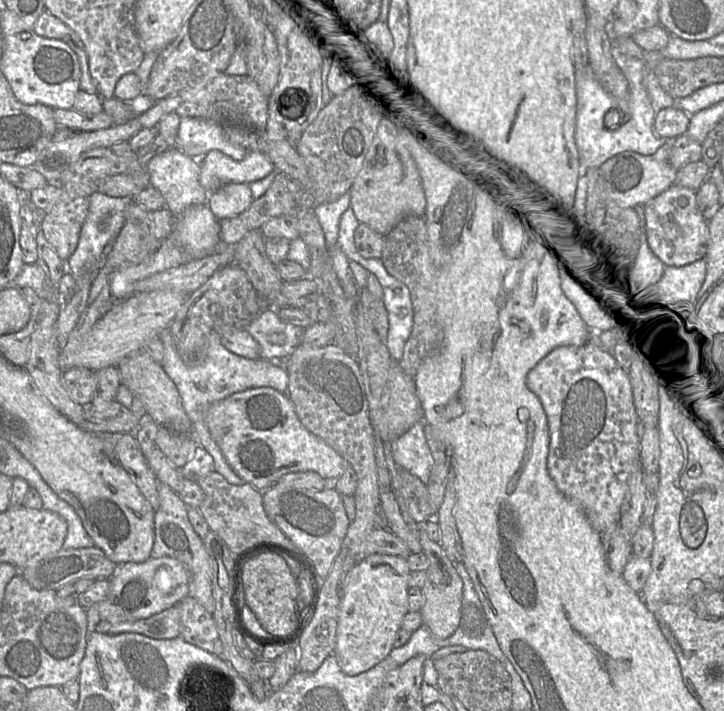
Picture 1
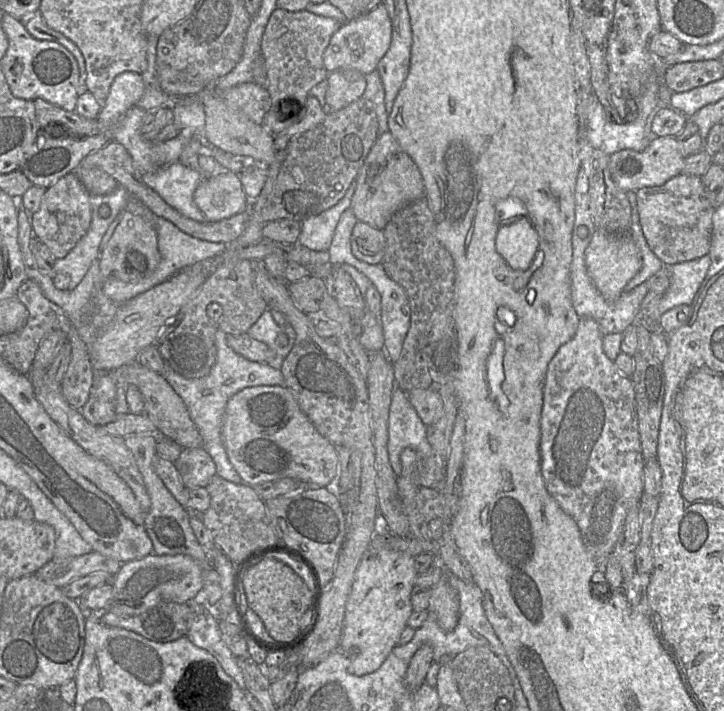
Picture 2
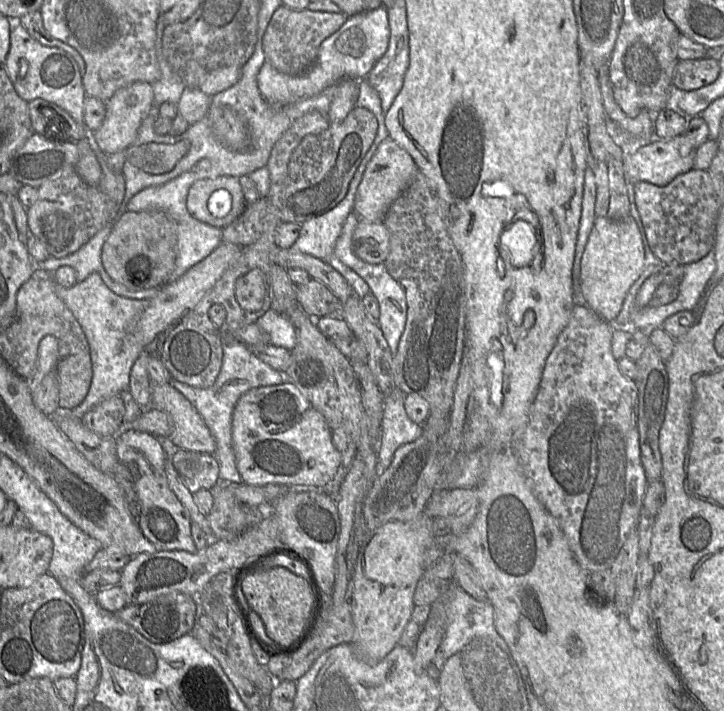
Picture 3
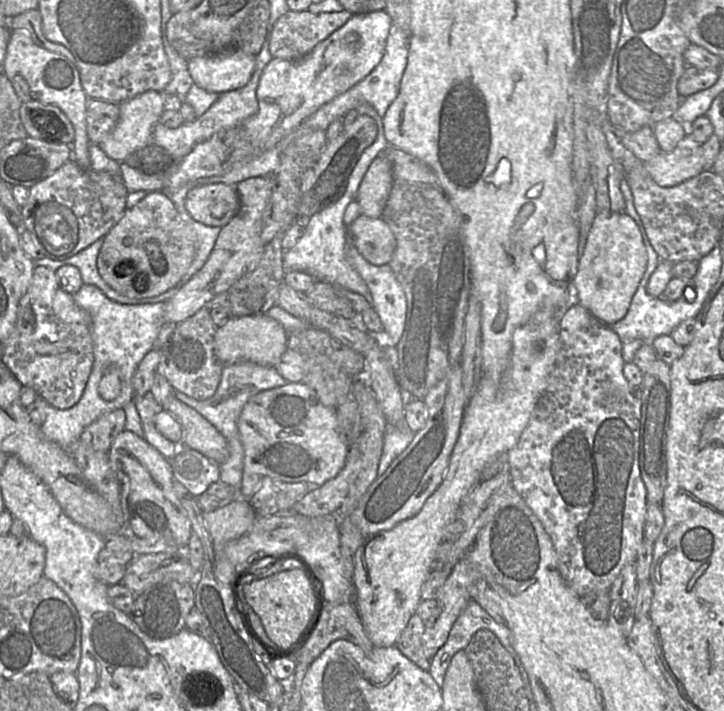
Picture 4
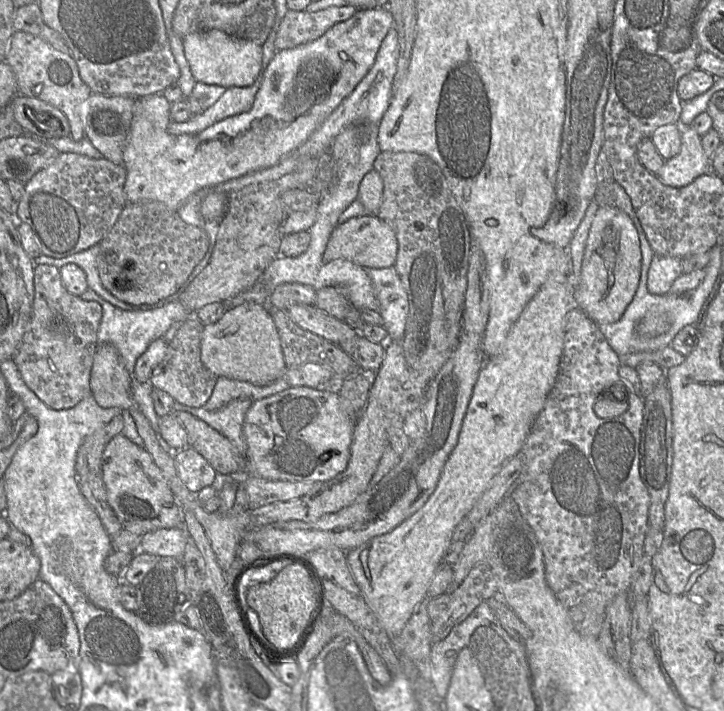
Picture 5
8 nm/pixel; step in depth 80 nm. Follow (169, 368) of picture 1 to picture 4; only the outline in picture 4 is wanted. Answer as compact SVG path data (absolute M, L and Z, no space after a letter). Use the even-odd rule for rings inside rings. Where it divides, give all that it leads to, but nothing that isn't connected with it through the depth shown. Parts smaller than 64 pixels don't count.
M250 361L225 365L222 369L221 379L215 393L208 399L196 400L186 394L174 391L177 399L199 412L209 421L227 440L229 446L229 458L220 465L220 481L238 490L241 486L244 449L238 431L238 418L247 401L255 394L284 386L287 381L276 371L274 367L262 366Z

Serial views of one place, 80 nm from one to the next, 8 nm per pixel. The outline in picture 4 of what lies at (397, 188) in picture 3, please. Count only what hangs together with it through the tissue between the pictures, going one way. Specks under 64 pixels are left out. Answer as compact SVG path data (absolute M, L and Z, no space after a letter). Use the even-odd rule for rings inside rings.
M383 154L377 156L360 183L357 202L361 214L382 217L393 184L392 164Z

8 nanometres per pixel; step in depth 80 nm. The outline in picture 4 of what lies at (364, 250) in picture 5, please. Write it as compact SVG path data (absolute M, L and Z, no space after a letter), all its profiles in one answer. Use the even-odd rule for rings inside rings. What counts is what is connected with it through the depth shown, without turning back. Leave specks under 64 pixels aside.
M361 214L348 226L347 236L359 254L375 266L389 264L396 249L396 238L382 217Z

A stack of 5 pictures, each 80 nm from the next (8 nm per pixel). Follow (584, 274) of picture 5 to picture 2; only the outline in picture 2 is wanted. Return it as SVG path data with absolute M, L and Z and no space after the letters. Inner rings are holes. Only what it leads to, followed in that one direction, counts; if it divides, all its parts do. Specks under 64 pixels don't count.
M596 229L585 251L588 275L597 290L608 301L615 301L642 266L641 253L630 233L609 233Z

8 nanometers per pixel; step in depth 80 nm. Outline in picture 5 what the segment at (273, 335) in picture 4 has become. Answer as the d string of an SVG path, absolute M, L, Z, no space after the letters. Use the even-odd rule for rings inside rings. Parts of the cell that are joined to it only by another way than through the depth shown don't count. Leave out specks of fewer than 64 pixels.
M244 303L228 307L222 318L205 325L201 336L201 361L217 377L267 386L287 370L280 336L269 305Z

